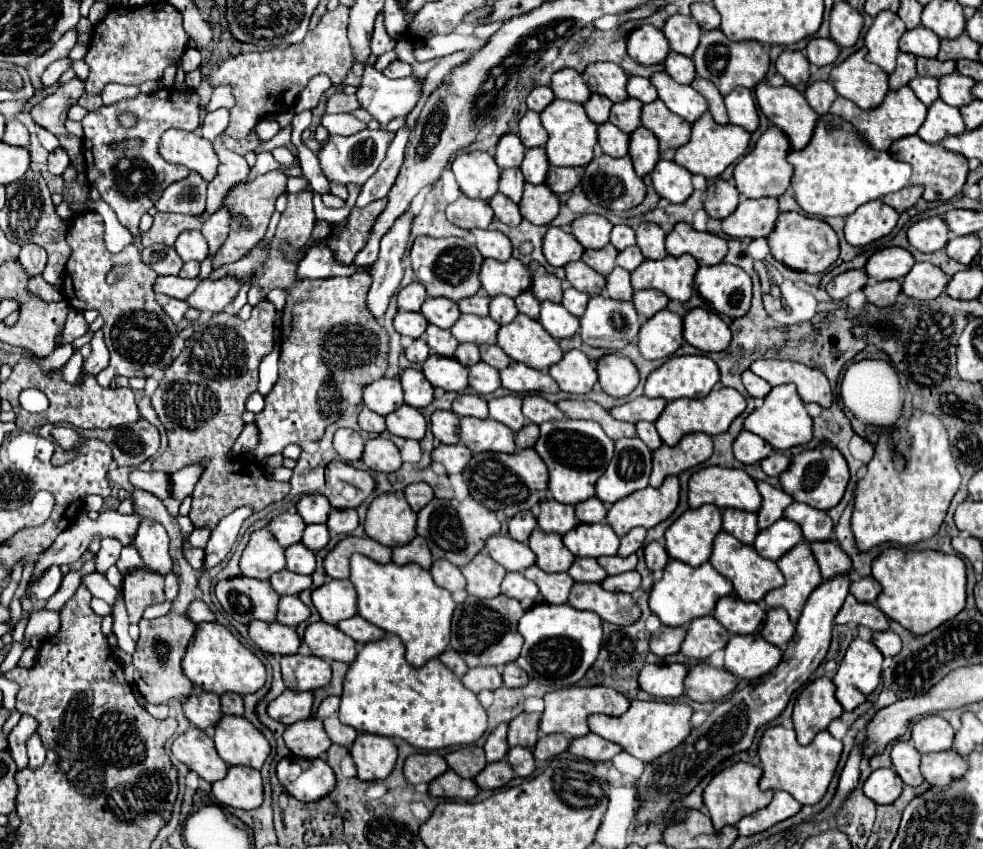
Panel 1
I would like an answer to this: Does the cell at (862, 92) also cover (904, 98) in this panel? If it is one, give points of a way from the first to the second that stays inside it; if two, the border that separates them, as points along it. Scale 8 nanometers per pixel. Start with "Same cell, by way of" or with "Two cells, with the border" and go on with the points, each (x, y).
Two cells, with the border (838, 96), (850, 99), (862, 110), (871, 110), (881, 106), (890, 90)

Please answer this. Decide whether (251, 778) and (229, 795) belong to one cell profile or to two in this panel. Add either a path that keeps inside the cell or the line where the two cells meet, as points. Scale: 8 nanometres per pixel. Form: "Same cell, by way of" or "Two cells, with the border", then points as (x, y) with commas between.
Same cell, by way of (238, 788)

